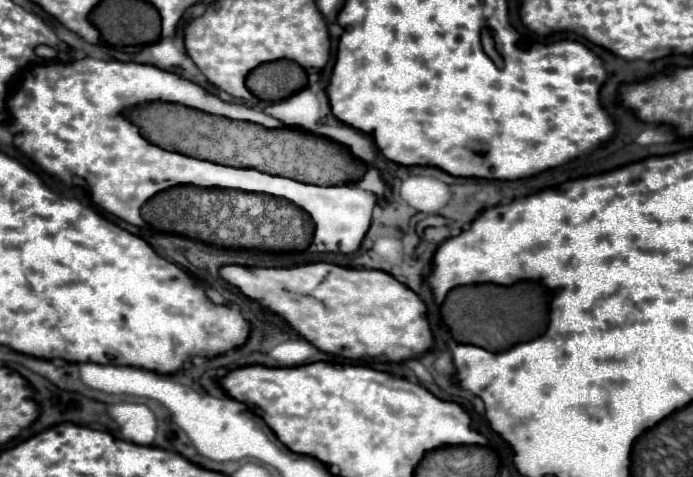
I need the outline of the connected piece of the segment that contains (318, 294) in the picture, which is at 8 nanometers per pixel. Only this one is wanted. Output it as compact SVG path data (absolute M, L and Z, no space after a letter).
M309 263L279 269L227 265L221 275L243 295L289 321L317 349L331 355L353 361L403 363L427 353L435 343L423 299L385 271Z

